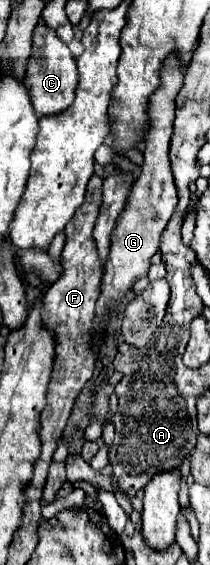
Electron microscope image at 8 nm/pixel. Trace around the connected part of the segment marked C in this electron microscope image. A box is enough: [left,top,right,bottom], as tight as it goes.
[25,22,77,116]

